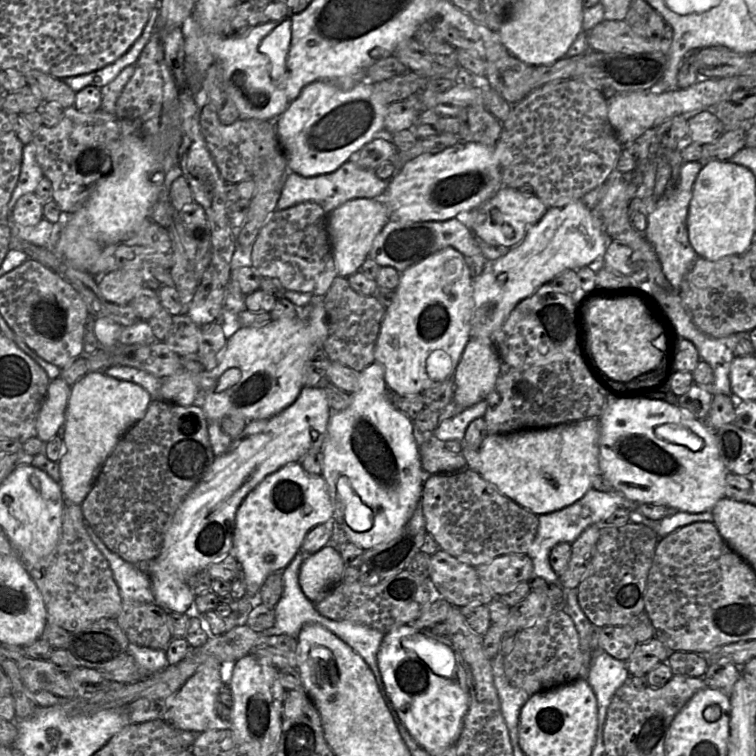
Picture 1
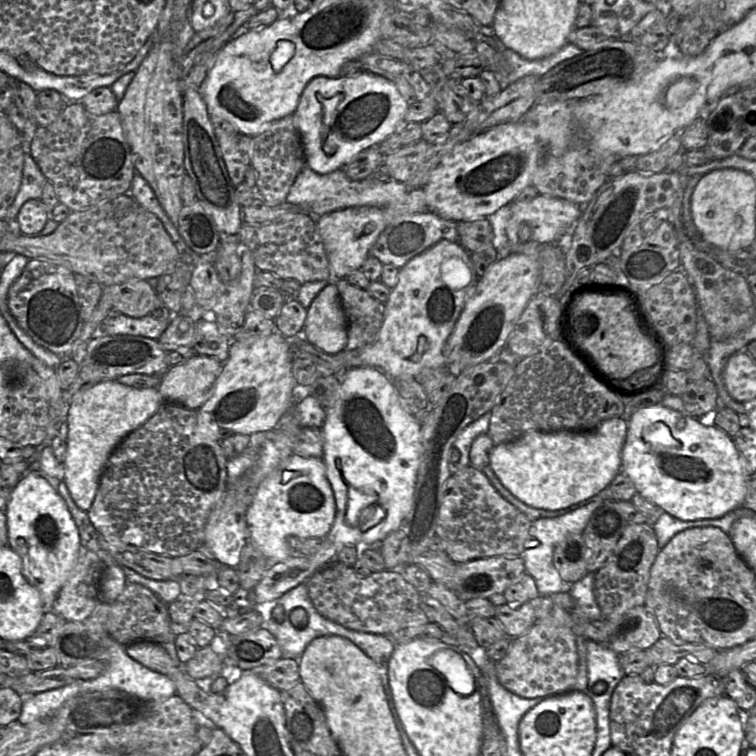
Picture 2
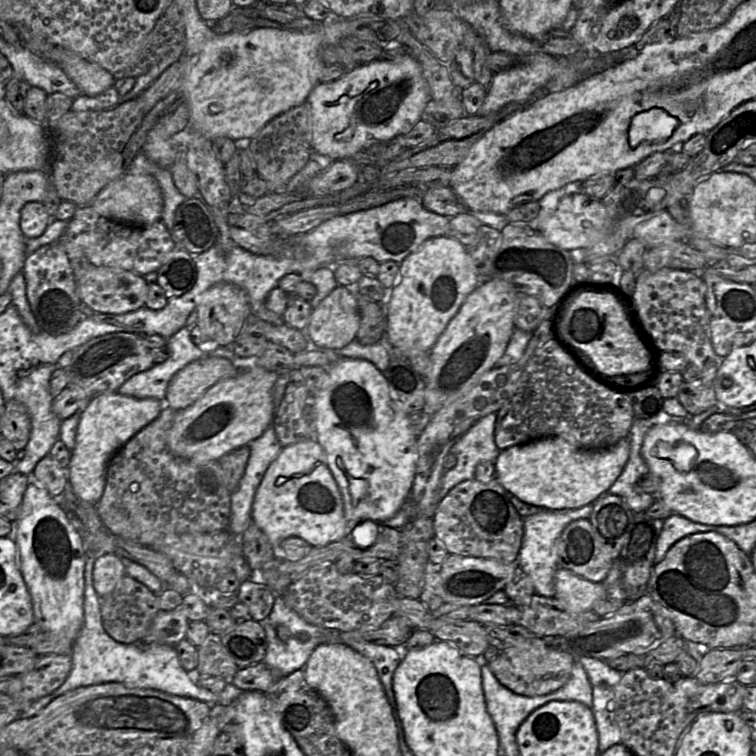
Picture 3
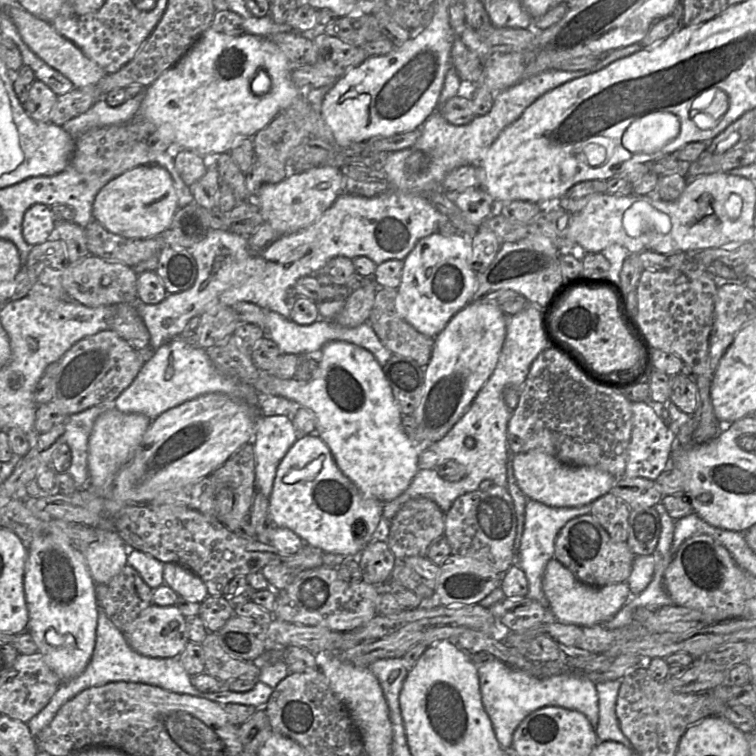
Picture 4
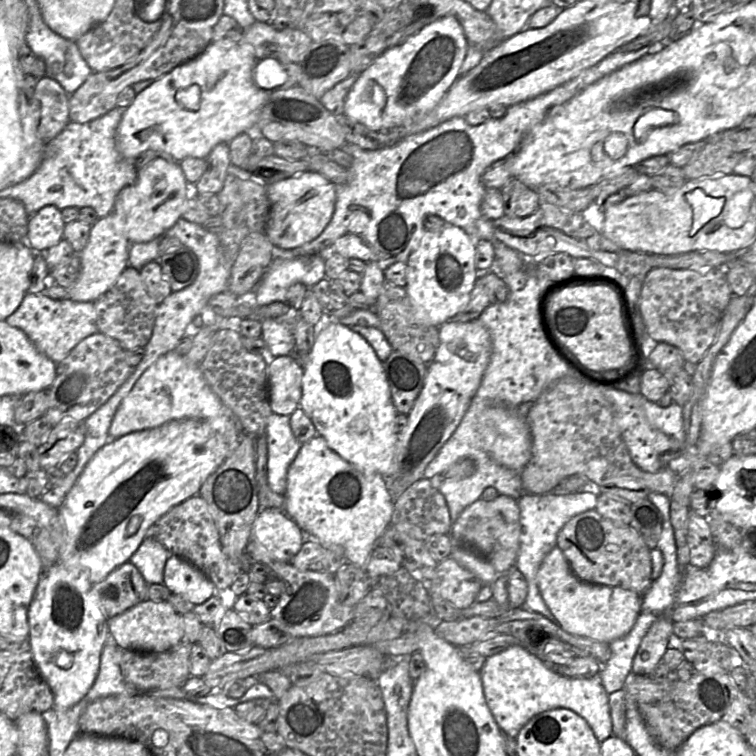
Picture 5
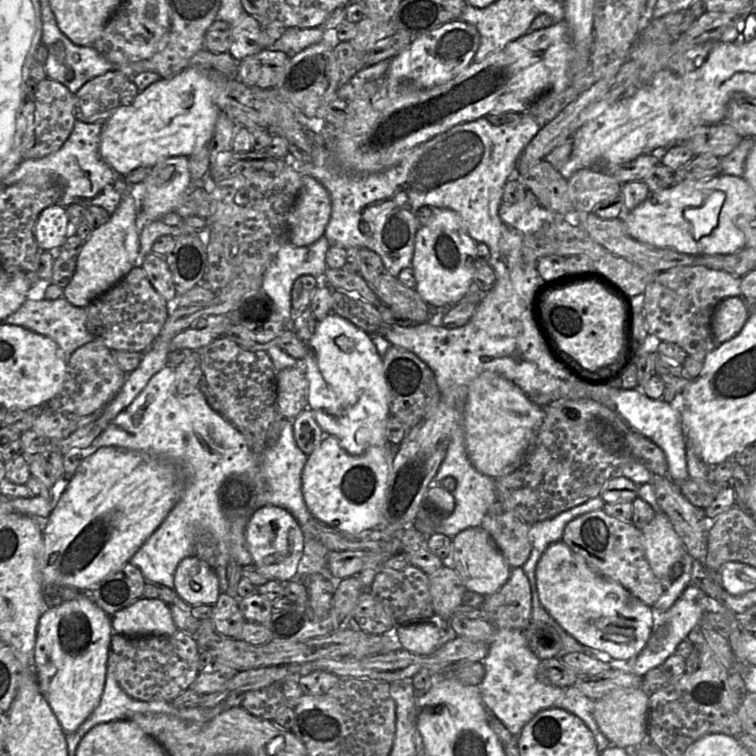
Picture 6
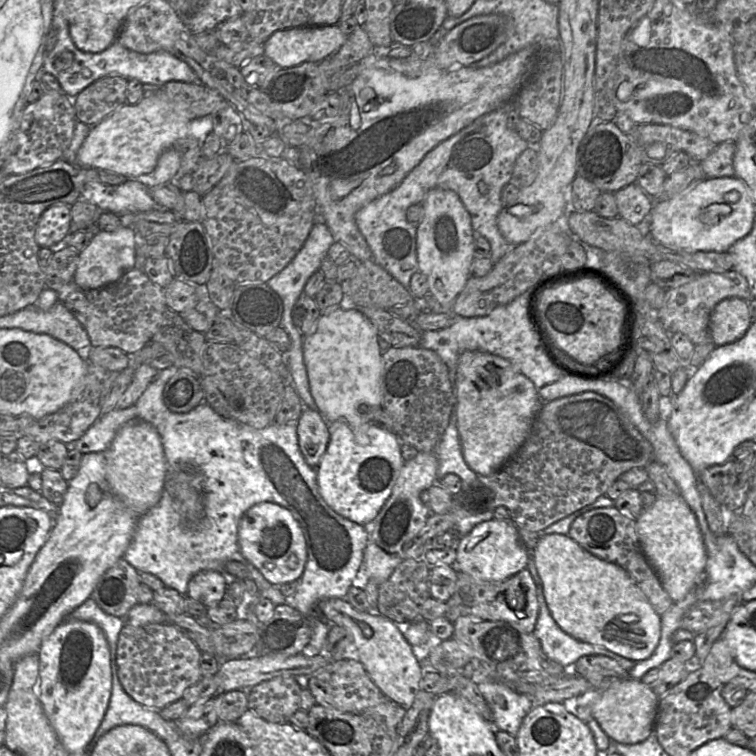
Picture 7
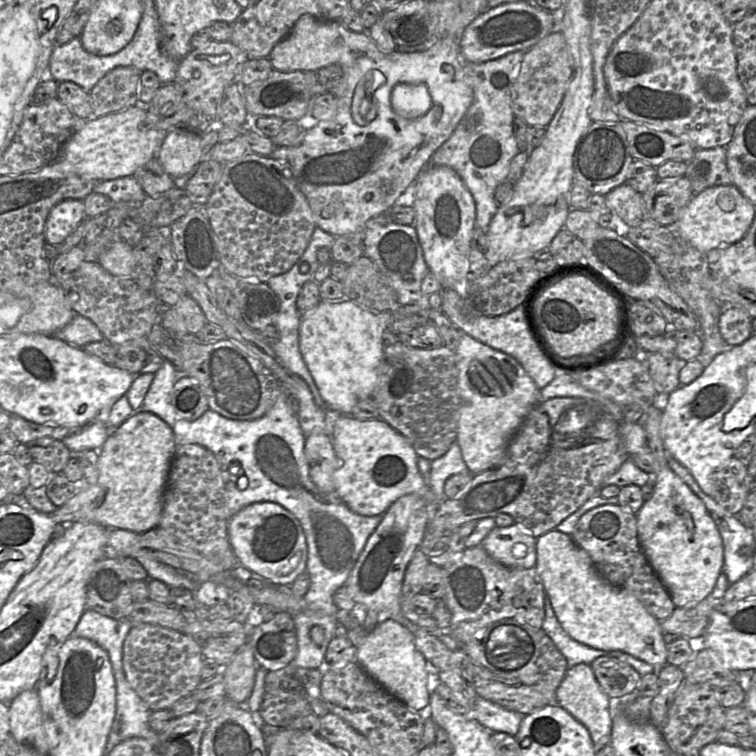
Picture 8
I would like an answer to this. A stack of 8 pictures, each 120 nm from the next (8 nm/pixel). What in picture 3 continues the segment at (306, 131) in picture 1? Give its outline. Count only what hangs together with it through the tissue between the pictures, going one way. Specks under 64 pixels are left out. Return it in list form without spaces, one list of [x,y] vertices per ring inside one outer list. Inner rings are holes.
[[[407,53],[392,61],[379,58],[358,64],[337,80],[318,83],[309,93],[306,102],[311,113],[313,152],[334,162],[349,159],[375,143],[388,142],[411,130],[421,119],[430,99],[429,85],[420,63]]]

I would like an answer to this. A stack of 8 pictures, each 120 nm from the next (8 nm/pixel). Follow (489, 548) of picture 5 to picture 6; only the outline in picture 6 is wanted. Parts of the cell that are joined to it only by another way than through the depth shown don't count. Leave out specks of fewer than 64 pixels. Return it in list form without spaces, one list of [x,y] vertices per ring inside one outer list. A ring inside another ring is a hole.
[[[508,510],[501,515],[487,514],[481,527],[488,532],[512,569],[522,567],[528,560],[532,549],[530,525],[517,514]]]

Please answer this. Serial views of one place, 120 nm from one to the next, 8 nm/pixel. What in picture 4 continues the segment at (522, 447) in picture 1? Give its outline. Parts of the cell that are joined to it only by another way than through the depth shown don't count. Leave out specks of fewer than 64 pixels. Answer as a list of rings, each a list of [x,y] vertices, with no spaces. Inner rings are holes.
[[[539,450],[515,454],[512,465],[516,482],[527,499],[551,507],[581,507],[592,504],[609,493],[617,481],[617,478],[608,472],[593,467],[567,467],[556,456]]]

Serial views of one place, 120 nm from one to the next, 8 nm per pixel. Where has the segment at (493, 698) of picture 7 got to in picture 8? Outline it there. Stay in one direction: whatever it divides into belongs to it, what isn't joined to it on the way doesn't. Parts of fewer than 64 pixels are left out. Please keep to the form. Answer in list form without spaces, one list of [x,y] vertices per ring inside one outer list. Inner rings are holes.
[[[478,697],[471,717],[491,733],[504,732],[516,736],[524,715]]]

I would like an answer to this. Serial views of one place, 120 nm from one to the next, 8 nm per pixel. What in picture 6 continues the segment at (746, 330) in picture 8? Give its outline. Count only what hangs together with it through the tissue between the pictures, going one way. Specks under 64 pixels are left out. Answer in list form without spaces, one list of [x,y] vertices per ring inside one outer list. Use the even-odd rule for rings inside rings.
[[[732,296],[723,299],[712,316],[712,332],[718,344],[738,335],[749,319],[749,312],[743,297]]]

